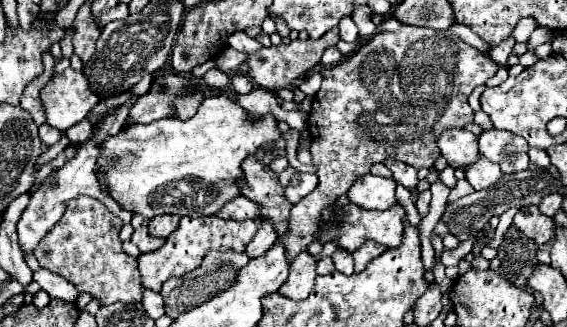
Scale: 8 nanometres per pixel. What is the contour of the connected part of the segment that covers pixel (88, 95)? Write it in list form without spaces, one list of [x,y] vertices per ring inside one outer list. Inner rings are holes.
[[[70,67],[50,79],[50,83],[40,91],[40,99],[46,109],[46,121],[60,131],[80,123],[100,101],[100,97],[90,89],[90,83],[86,83],[84,73]]]

